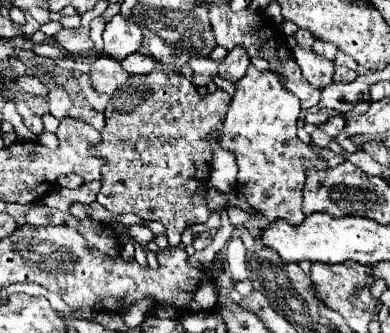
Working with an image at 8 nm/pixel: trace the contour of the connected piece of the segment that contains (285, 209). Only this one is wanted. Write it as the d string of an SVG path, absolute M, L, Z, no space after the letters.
M249 65L245 77L241 77L235 87L237 91L229 103L219 141L223 149L229 149L237 157L236 190L245 196L252 208L261 213L273 212L270 223L287 219L287 223L299 225L305 219L301 211L305 173L309 169L327 169L327 165L295 135L301 103L287 91L279 73L257 71L253 65Z

